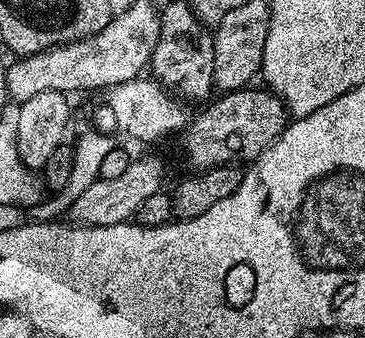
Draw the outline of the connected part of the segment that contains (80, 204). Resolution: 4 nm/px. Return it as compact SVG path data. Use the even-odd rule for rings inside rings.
M143 156L140 160L139 157L132 159L129 170L122 172L118 178L98 179L93 182L93 186L80 187L75 201L71 204L70 219L84 228L126 224L135 217L137 210L141 210L142 204L163 187L163 164L157 157Z

